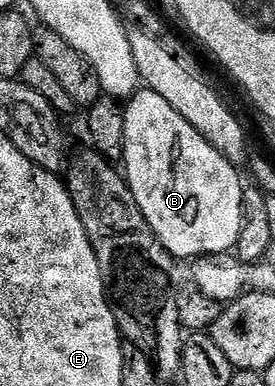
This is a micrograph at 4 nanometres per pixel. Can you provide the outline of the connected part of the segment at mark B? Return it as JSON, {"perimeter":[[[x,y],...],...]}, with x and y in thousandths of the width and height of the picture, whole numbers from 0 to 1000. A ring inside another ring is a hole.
{"perimeter":[[[538,228],[502,231],[455,277],[455,376],[447,381],[447,459],[469,477],[484,516],[571,614],[571,630],[633,671],[698,674],[735,663],[844,650],[876,598],[884,539],[884,469],[862,453],[865,433],[829,420],[593,249]]]}

